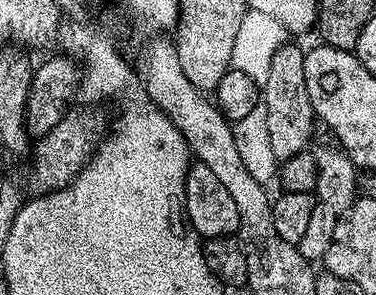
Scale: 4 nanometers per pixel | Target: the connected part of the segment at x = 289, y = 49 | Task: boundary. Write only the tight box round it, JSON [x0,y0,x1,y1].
[261,41,314,163]

